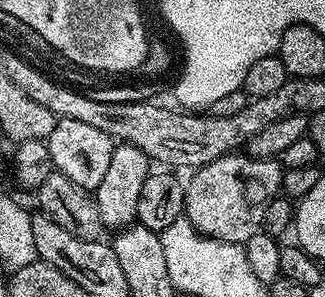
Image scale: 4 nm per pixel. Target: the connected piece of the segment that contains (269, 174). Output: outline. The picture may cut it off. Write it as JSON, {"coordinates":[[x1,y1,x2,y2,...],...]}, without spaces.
{"coordinates":[[230,153,228,155,220,155,215,161,211,161,207,165,196,168,192,172,193,175,190,179,187,179,185,183,185,213,184,218,191,221,191,225,201,235,206,235,208,239,219,239,221,241,227,241,228,243,240,243,244,244,251,237,255,237,257,231,262,230,263,223,263,212,266,211,267,205,271,200,278,198,279,192,281,191,281,173,282,166,277,159,256,159,255,156,248,153]]}

